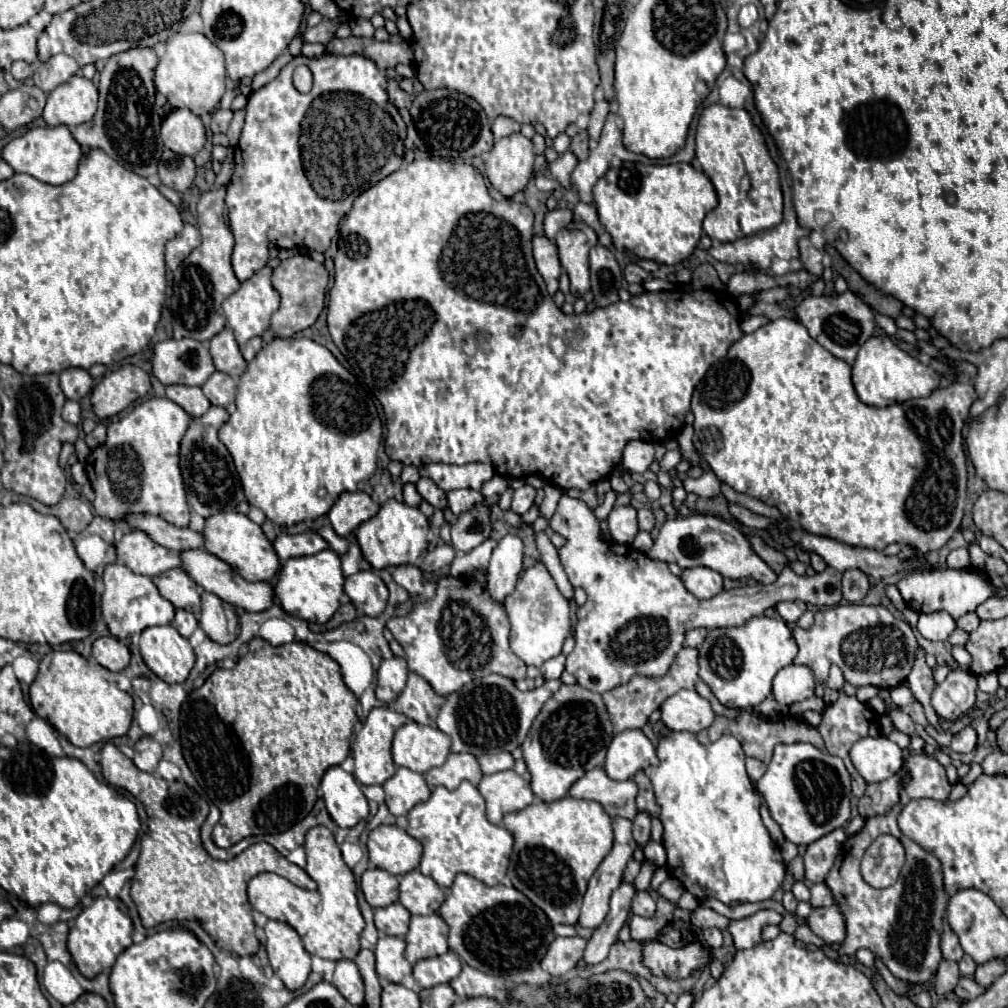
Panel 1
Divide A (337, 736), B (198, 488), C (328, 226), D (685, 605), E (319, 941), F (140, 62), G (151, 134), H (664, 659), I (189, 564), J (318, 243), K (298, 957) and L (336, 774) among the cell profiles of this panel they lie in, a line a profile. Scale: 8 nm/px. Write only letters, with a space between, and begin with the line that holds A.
A
B
C J
D H
E
F G
I
K
L

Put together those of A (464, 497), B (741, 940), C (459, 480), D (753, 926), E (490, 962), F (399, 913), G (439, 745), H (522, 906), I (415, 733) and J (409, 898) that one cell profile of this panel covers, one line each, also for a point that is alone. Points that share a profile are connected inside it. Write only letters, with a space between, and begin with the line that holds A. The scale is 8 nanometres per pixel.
A
B D
C
E H
F
G I
J

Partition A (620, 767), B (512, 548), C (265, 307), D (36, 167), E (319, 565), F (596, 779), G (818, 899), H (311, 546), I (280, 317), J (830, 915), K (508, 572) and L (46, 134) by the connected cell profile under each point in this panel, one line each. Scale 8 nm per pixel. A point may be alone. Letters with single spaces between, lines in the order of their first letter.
A
B K
C
D L
E
F
G
H
I
J

